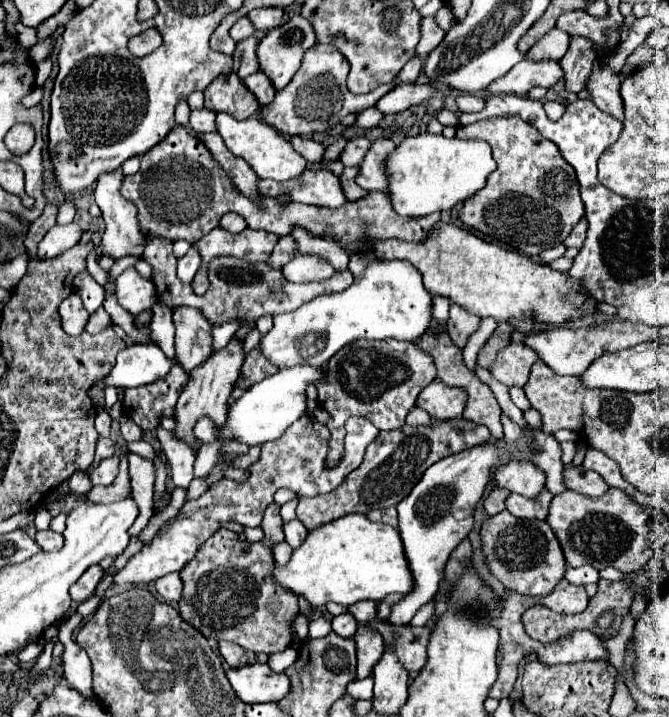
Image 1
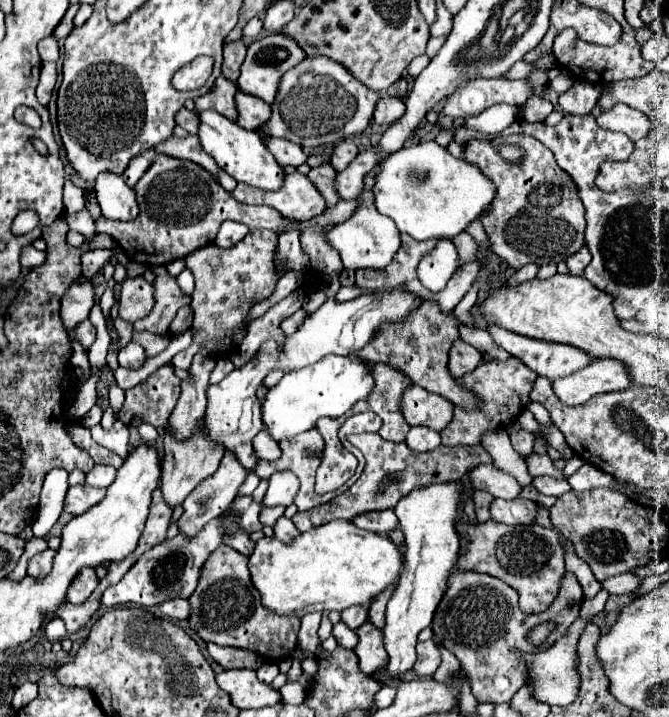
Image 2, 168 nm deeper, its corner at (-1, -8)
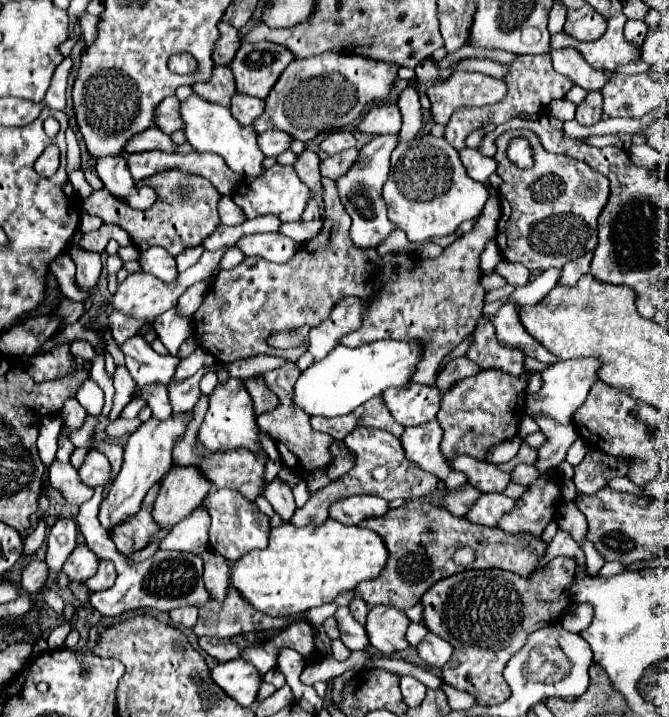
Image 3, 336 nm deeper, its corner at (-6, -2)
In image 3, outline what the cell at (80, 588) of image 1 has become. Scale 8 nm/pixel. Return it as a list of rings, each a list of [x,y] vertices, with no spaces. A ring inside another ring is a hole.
[[[84,542],[78,544],[76,550],[64,562],[64,572],[72,582],[78,584],[84,584],[88,578],[92,578],[96,570],[98,570],[98,558],[88,550]]]

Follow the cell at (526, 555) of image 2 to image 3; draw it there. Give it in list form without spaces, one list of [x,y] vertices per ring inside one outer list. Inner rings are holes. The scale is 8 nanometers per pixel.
[[[428,498],[408,500],[408,504],[390,510],[380,518],[364,520],[360,526],[380,534],[390,556],[382,576],[360,584],[360,588],[356,590],[358,594],[362,594],[368,606],[384,604],[402,612],[406,612],[416,600],[420,600],[434,582],[468,568],[500,568],[518,572],[520,576],[528,576],[530,572],[538,570],[538,562],[544,558],[548,548],[542,536],[528,536],[528,532],[524,532],[524,536],[512,536],[508,532],[500,532],[498,528],[480,528],[480,524],[472,524],[466,518],[450,516],[446,508],[432,504]],[[464,546],[476,552],[476,560],[470,566],[458,566],[452,560],[454,552]]]

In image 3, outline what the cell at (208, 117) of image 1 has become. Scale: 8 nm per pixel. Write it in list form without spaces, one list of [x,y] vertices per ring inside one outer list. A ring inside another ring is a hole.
[[[170,96],[158,104],[156,122],[158,122],[158,128],[162,128],[166,134],[172,134],[174,130],[182,128],[182,124],[180,124],[180,100],[176,96]]]

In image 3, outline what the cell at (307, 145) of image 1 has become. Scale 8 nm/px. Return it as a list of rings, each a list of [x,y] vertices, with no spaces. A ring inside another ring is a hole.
[[[268,130],[258,136],[260,150],[264,152],[264,156],[272,156],[272,158],[278,158],[282,152],[286,152],[290,148],[290,142],[292,142],[292,136],[280,130]]]

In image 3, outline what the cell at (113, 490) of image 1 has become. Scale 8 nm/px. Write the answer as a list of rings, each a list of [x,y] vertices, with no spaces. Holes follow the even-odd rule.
[[[54,460],[50,466],[50,486],[58,490],[68,504],[74,506],[80,506],[94,494],[94,488],[80,484],[78,470],[72,464],[62,464],[60,460]]]

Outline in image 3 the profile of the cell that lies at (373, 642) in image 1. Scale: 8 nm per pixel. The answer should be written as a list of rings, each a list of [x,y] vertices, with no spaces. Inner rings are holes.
[[[374,606],[368,612],[366,632],[370,636],[370,644],[380,650],[384,656],[392,656],[400,650],[406,650],[410,644],[404,634],[410,620],[404,612],[390,606]]]

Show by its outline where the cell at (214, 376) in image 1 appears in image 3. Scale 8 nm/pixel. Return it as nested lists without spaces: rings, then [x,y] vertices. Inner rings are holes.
[[[172,468],[160,482],[160,494],[154,502],[154,520],[160,528],[174,526],[186,518],[208,494],[212,484],[196,468]]]

